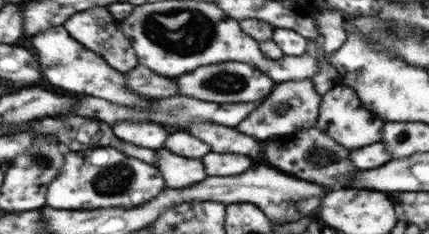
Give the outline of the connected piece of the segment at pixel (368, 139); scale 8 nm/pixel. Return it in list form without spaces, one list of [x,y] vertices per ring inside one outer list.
[[[335,85],[321,98],[319,117],[315,127],[319,128],[321,132],[329,134],[341,146],[347,146],[347,148],[355,150],[355,148],[363,148],[363,146],[379,142],[381,140],[383,122],[377,116],[373,116],[373,112],[363,110],[363,106],[359,104],[357,94],[353,88],[341,88],[341,86]]]

